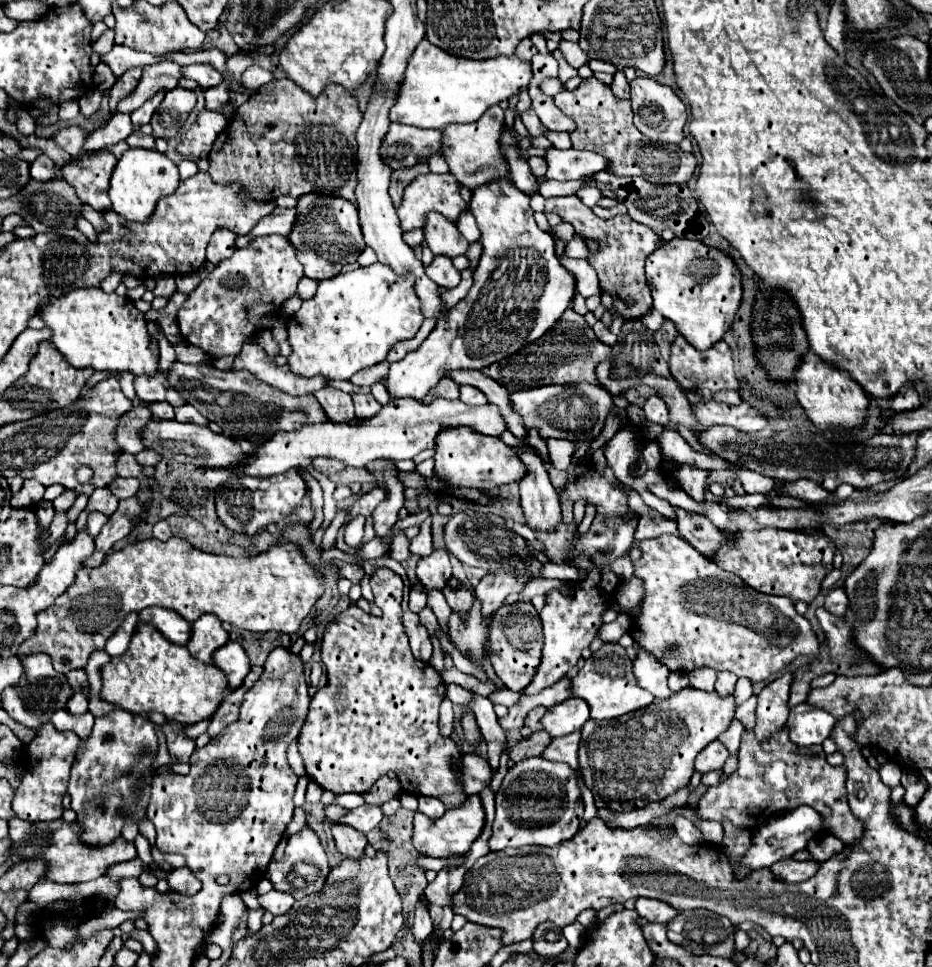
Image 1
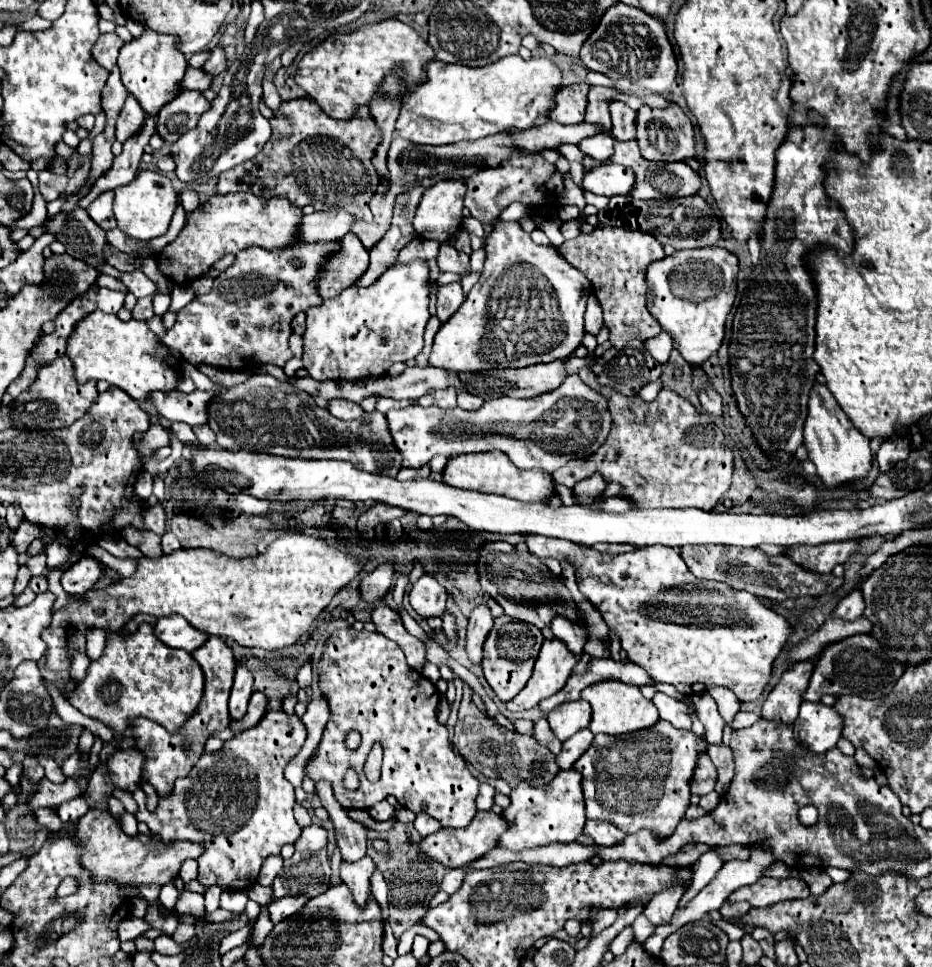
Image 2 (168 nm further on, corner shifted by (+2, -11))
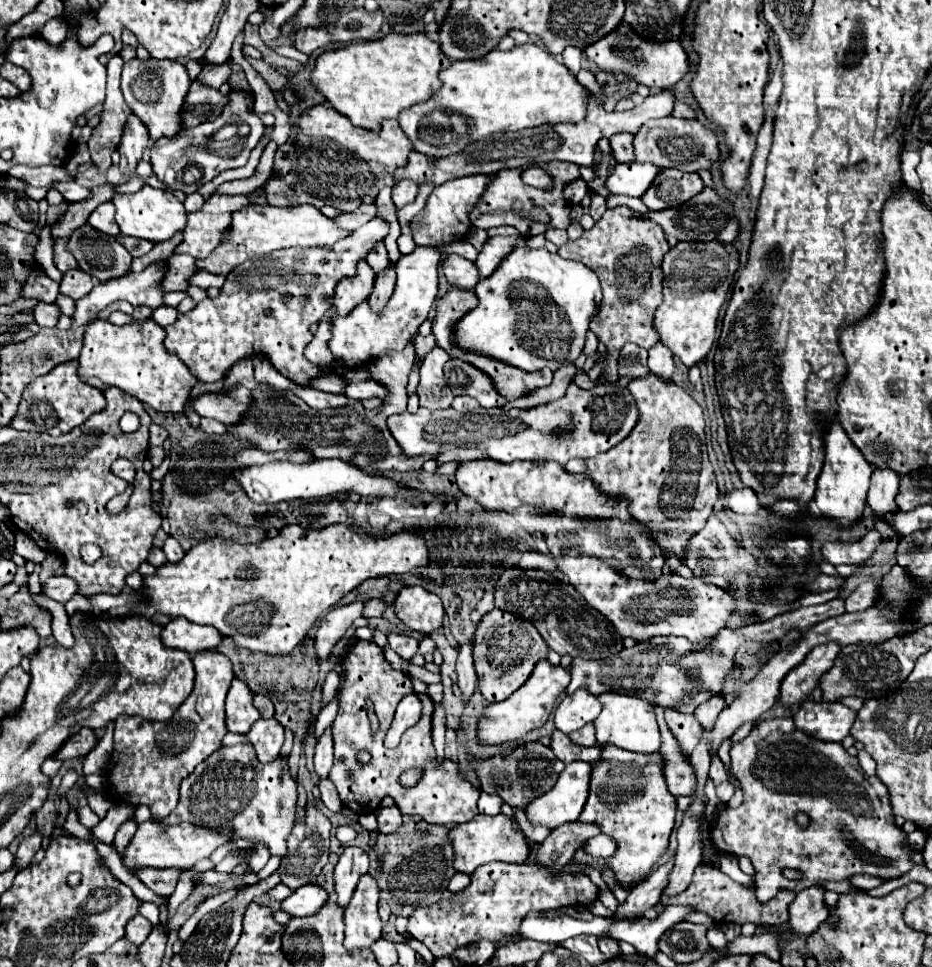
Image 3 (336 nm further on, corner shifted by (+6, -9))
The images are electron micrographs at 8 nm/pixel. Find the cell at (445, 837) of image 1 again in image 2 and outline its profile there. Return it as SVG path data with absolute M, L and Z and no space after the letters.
M478 811L478 815L474 817L474 821L468 827L464 827L464 829L440 829L440 831L424 837L422 843L420 843L420 847L422 847L422 851L430 859L434 859L434 861L438 861L438 863L442 863L442 865L446 865L450 869L454 869L454 867L466 867L468 863L476 861L478 857L482 857L490 849L494 849L498 845L500 835L506 829L508 829L506 819L498 817L494 811Z

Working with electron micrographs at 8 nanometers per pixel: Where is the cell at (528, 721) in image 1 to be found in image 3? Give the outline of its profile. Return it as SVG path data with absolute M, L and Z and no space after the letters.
M558 729L552 731L552 743L550 743L550 749L552 753L564 761L564 763L572 763L572 761L592 761L592 759L598 759L600 751L598 751L598 745L592 745L592 747L582 747L582 745L574 745L570 743L568 735L560 733Z

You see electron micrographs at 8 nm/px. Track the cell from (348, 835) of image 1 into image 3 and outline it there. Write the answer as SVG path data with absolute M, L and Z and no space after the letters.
M364 873L356 885L356 891L346 907L346 947L348 951L366 949L382 935L378 917L378 885L370 873Z

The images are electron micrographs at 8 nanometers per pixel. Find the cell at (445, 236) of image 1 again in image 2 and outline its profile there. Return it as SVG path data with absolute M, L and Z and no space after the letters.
M444 243L440 247L440 255L438 255L438 267L442 271L450 271L450 273L456 273L460 277L468 275L470 273L470 257L456 251L452 245Z

